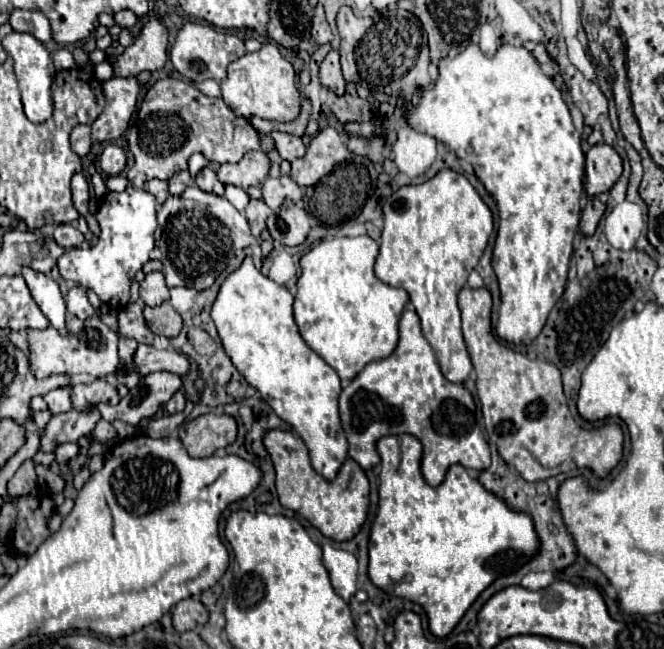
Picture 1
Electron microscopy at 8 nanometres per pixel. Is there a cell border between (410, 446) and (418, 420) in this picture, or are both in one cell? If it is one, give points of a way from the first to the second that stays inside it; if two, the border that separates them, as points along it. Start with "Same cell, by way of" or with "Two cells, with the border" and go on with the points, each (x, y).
Two cells, with the border (379, 467), (380, 460), (377, 454), (377, 442), (382, 437), (410, 434), (417, 437), (423, 445), (421, 470), (424, 479), (428, 482)

